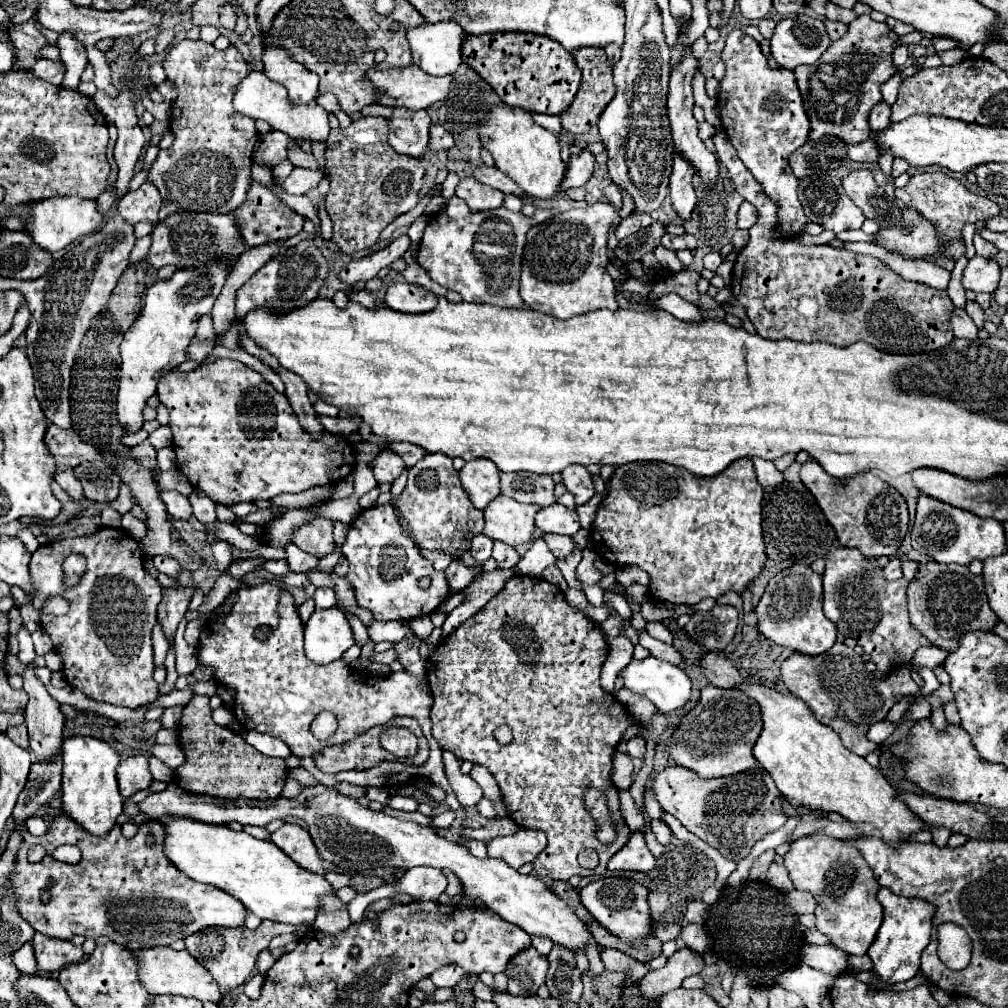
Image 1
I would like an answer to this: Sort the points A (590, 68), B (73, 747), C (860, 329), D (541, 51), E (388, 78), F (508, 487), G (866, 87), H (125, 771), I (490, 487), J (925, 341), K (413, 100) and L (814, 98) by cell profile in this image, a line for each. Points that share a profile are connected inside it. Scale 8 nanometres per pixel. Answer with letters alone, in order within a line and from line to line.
A
B
C J
D
E K
F
G L
H
I

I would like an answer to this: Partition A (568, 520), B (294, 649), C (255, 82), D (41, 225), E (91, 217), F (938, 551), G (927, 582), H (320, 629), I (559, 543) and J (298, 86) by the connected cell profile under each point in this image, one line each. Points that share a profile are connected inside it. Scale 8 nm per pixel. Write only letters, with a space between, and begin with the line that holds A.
A
B
C
D E
F
G
H
I
J

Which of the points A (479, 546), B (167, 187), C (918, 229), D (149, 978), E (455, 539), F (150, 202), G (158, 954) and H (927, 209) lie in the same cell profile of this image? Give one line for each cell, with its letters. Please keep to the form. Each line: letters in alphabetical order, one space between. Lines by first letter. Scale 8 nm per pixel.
A
B
C
D G
E
F
H

